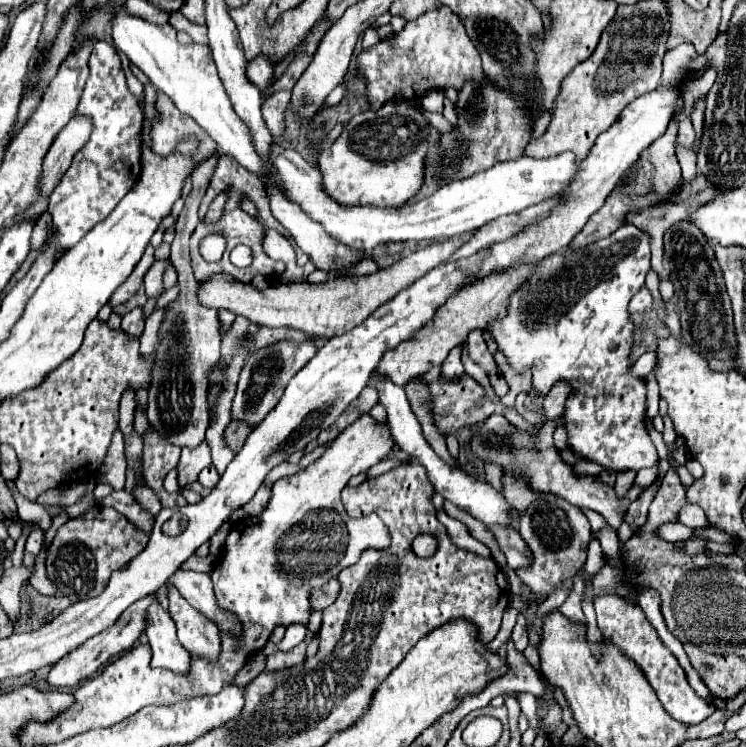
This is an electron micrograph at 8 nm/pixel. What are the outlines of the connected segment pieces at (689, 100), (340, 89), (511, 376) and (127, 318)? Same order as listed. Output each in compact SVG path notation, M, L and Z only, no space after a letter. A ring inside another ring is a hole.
M709 68L699 79L694 79L688 86L683 94L683 107L681 112L690 115L694 109L697 101L703 100L709 90L712 88L716 80L717 72L715 68Z
M340 84L339 86L334 88L334 90L332 90L332 92L325 99L323 106L319 109L319 112L323 112L329 107L338 104L345 95L345 91L346 89L343 84Z
M496 354L496 364L502 370L502 374L504 374L510 388L507 395L502 397L502 403L505 406L515 408L517 394L520 392L530 394L532 392L532 378L528 378L528 374L516 374L512 370L512 366L508 366L508 360L504 358L504 354Z
M137 307L131 312L123 316L121 321L121 328L129 336L140 337L145 326L145 320L143 315L143 307Z

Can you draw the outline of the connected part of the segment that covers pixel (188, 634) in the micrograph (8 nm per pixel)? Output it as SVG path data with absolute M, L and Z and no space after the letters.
M176 588L168 590L170 600L170 616L178 628L178 640L190 654L200 654L200 658L208 658L214 662L220 656L220 632L218 628L194 606L186 602Z

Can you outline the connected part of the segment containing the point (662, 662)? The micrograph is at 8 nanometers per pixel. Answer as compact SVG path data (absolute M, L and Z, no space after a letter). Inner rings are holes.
M604 594L604 598L596 598L594 608L598 614L598 628L602 630L602 634L608 640L614 640L614 644L628 658L632 658L640 666L640 670L644 670L644 674L646 674L648 682L652 684L652 688L656 690L664 710L672 718L676 718L684 724L698 724L714 712L714 708L706 700L696 696L696 692L690 688L682 666L678 664L674 654L662 644L662 640L658 638L658 632L654 630L654 626L650 626L650 622L646 620L646 616L638 604L628 602L624 596L618 596L618 594Z

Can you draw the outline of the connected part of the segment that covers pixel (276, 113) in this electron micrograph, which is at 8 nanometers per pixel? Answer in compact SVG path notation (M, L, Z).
M276 92L274 96L270 96L264 104L262 104L262 116L264 122L270 130L270 134L274 138L280 138L286 132L286 120L284 120L284 112L290 104L290 92Z

